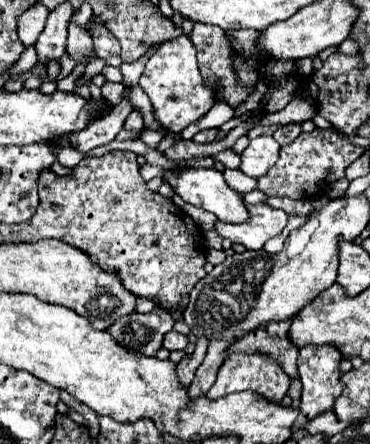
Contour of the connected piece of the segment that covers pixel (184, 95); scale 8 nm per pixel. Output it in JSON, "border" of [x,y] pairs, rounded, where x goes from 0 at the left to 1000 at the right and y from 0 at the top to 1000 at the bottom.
{"border":[[[486,81],[432,99],[422,122],[400,135],[389,153],[389,167],[378,176],[378,198],[400,212],[422,270],[432,270],[465,297],[492,297],[503,284],[541,270],[584,230],[578,203],[557,194],[535,158],[530,113],[508,81]]]}

